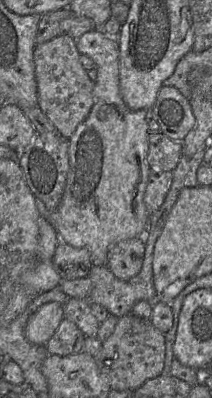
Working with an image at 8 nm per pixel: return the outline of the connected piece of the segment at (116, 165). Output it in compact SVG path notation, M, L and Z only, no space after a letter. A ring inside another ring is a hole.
M94 28L79 38L76 39L76 48L80 54L86 55L90 57L94 63L96 64L97 69L97 77L93 89L93 106L87 118L76 128L75 132L69 139L69 170L67 173L66 179L66 187L62 196L62 199L53 212L49 212L44 203L36 198L36 207L41 216L46 218L52 226L55 228L60 242L64 242L76 248L85 248L89 251L91 257L91 263L94 266L106 266L108 251L109 249L118 242L143 237L148 228L150 214L146 209L144 203L144 193L147 185L147 180L150 172L150 166L147 161L147 153L148 153L148 134L149 130L147 128L145 116L146 110L131 110L129 109L126 104L124 103L121 93L120 93L120 86L119 86L119 44L117 38L108 36L105 34L101 29Z

